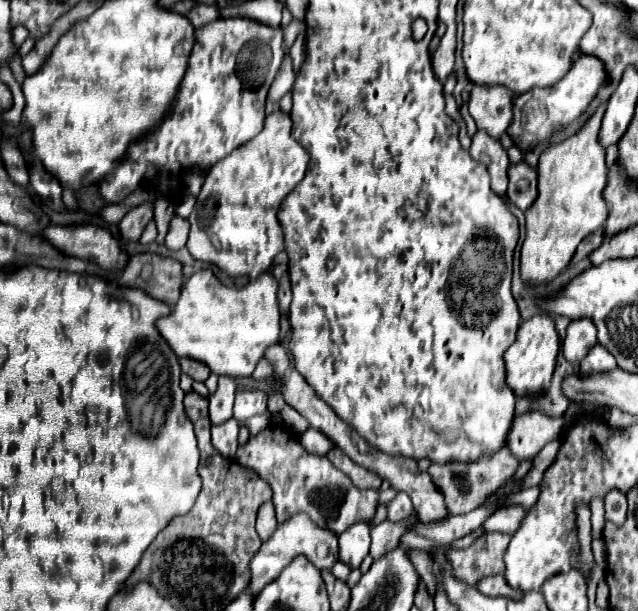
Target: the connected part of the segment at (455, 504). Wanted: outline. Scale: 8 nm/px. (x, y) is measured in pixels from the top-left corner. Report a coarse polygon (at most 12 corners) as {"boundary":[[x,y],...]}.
{"boundary":[[508,448],[476,462],[432,464],[450,514],[466,514],[510,480]]}

